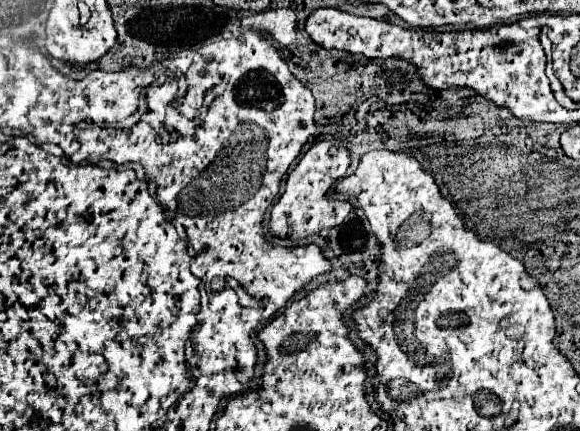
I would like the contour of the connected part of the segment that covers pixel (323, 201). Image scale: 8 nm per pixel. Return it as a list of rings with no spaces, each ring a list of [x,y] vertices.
[[[338,140],[316,142],[300,160],[300,164],[290,172],[286,182],[286,192],[276,200],[270,212],[270,232],[278,238],[308,238],[320,234],[322,230],[336,228],[344,222],[352,206],[348,202],[336,202],[330,198],[332,186],[346,174],[350,166],[350,152]]]

